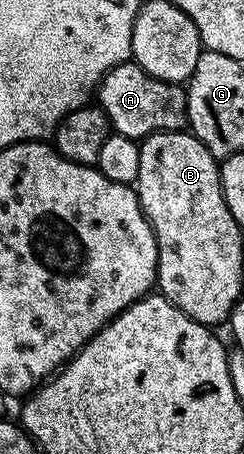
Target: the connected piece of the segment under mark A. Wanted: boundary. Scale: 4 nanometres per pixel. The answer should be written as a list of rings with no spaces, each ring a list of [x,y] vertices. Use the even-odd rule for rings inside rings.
[[[132,60],[112,67],[105,74],[98,84],[96,102],[108,116],[113,133],[135,140],[158,134],[162,130],[185,131],[188,126],[185,89],[179,83],[148,76],[148,72],[144,72],[144,68],[140,68]]]

